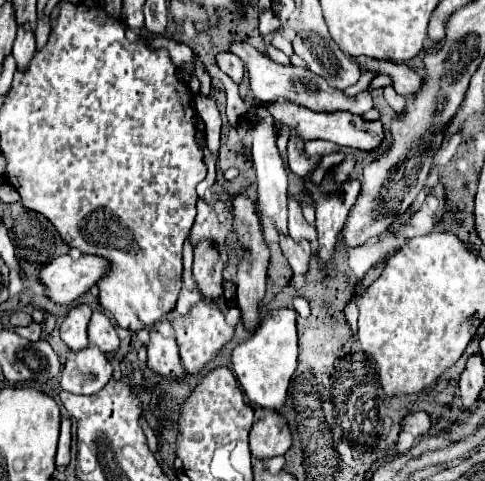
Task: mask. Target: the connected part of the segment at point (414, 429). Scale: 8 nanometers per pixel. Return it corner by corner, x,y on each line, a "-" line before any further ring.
412,413
412,415
404,417
404,421
402,421
402,429
412,433
416,439
424,437
430,431
430,427
432,427
432,421
426,413

